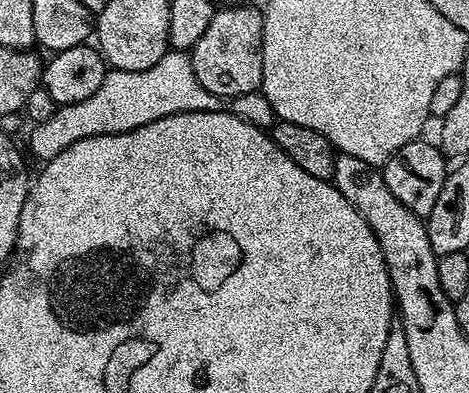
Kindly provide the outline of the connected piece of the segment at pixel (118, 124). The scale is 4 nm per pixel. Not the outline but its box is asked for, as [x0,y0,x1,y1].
[31,49,277,160]

